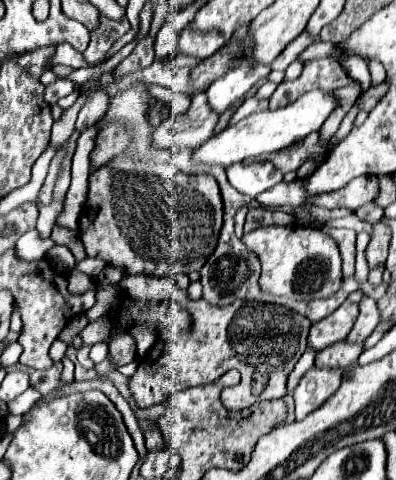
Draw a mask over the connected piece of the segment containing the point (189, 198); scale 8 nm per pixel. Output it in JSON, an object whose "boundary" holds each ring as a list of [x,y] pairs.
{"boundary":[[[116,156],[112,158],[106,166],[98,168],[96,172],[90,174],[88,178],[88,198],[84,202],[84,208],[80,212],[80,234],[82,234],[82,244],[86,248],[88,256],[96,256],[104,262],[108,262],[110,266],[122,268],[124,274],[150,274],[150,276],[174,276],[174,274],[188,274],[192,270],[200,270],[208,256],[214,252],[216,242],[218,242],[218,234],[222,228],[222,198],[220,198],[220,188],[218,182],[210,176],[210,174],[174,174],[172,178],[162,178],[156,176],[156,162],[152,160],[140,160],[140,158],[132,158],[132,156]]]}

